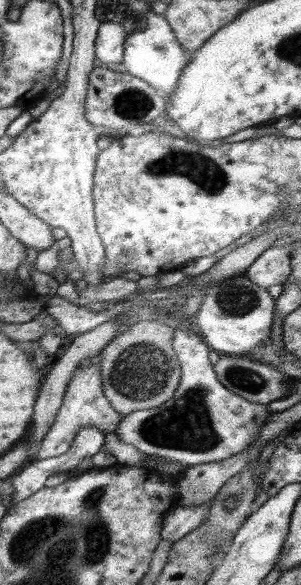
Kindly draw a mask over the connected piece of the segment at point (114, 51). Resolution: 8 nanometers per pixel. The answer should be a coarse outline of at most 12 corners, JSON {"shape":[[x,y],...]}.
{"shape":[[101,23],[95,41],[100,66],[123,62],[125,29]]}

